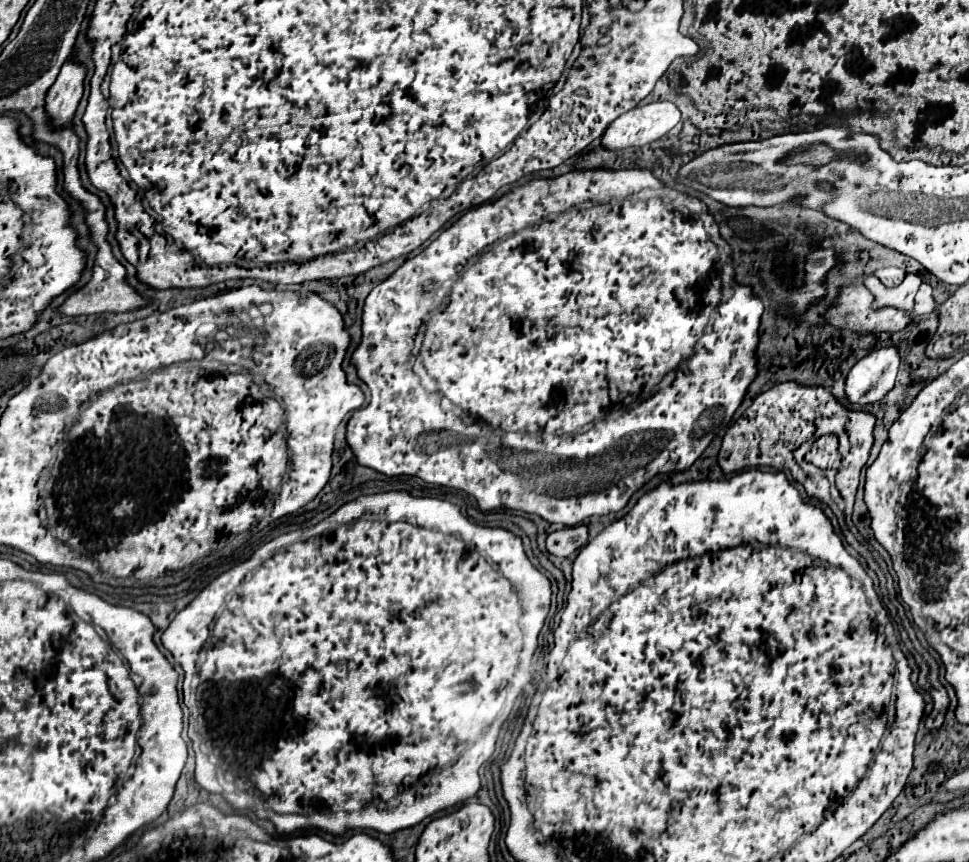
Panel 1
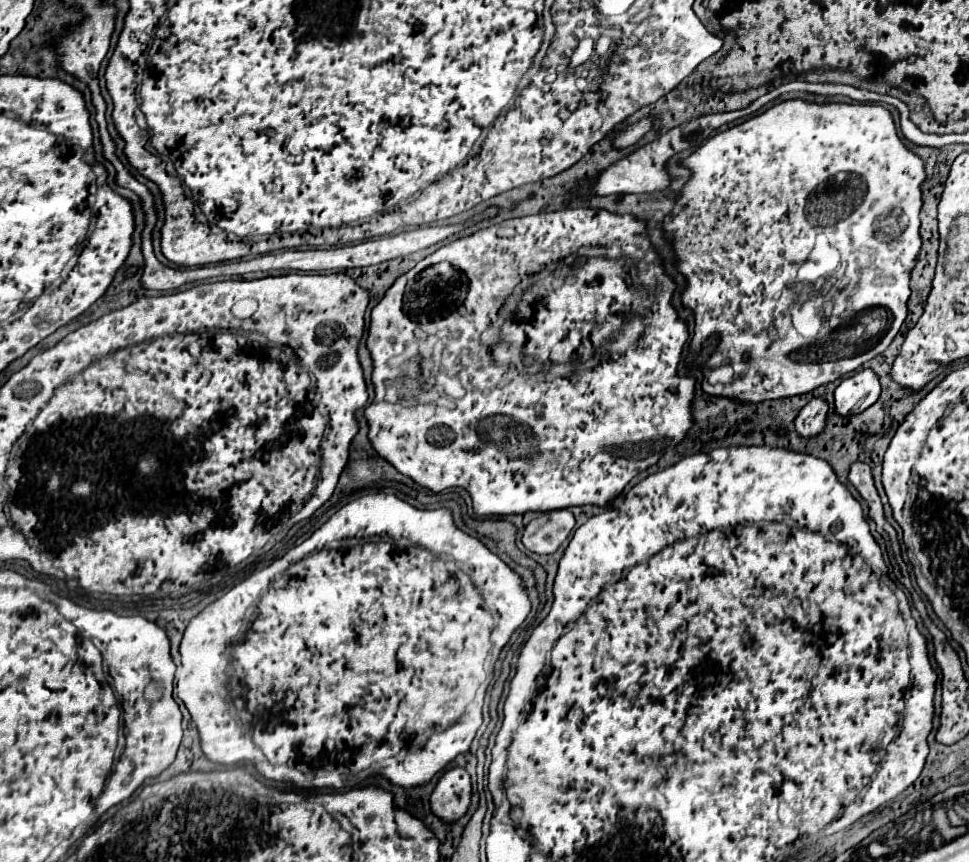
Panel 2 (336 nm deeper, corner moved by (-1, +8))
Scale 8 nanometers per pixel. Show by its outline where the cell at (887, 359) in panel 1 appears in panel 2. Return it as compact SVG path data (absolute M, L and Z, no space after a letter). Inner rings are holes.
M861 370L835 388L835 412L841 416L859 414L881 396L881 382L873 370Z

